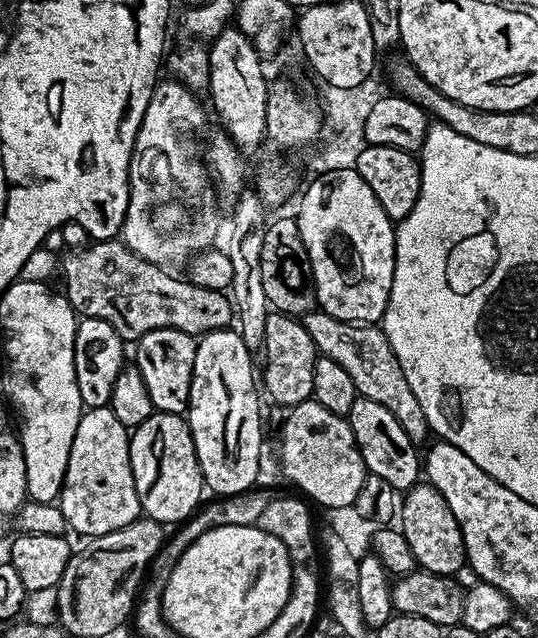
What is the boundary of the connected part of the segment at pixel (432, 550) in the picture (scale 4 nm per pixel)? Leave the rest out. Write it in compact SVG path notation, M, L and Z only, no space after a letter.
M418 484L404 491L399 502L399 529L407 544L411 544L411 552L415 552L415 560L420 569L453 576L458 573L456 570L460 566L466 565L461 525L457 523L455 516L451 516L447 500L443 500L435 487Z

